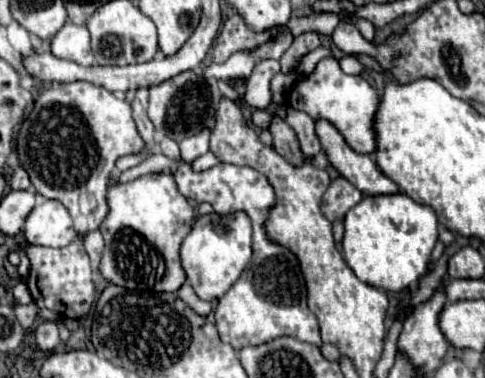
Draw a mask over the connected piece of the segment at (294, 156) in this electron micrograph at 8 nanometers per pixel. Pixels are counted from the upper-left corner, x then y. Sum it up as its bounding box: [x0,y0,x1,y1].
[269,115,303,165]

